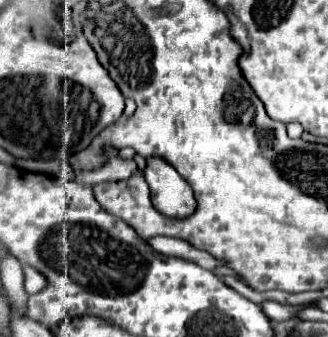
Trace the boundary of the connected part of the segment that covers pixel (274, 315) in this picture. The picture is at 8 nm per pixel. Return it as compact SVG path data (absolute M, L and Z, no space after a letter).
M263 301L261 303L261 311L269 317L269 319L273 319L273 321L287 321L287 319L291 319L297 311L301 311L303 307L299 305L299 307L293 307L293 305L281 305L281 303L277 303L277 301Z

